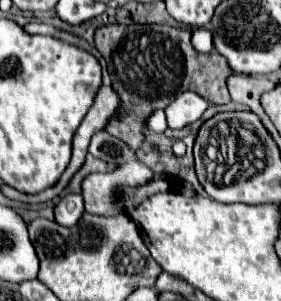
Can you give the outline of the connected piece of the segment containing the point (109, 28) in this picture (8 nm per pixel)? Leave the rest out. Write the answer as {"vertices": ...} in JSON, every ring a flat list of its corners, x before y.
{"vertices":[[104,25,96,29,94,45,106,59,112,89,120,95,118,119,110,119,104,131,122,139,134,151,142,145,146,117,156,109,168,107,178,93,190,89,214,105,230,101,226,87,230,69,226,61,218,53,196,53,188,29,168,25]]}

